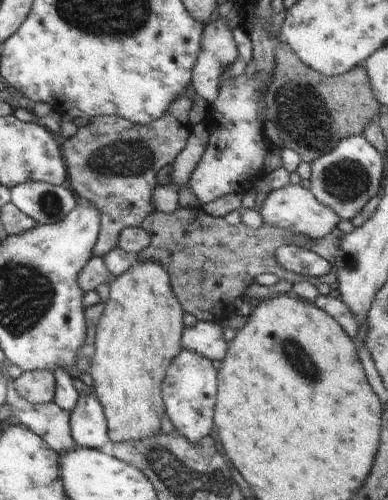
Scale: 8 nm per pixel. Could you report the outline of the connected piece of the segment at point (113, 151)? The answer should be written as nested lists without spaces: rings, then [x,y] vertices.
[[[184,92],[160,119],[146,125],[133,124],[118,116],[89,118],[87,125],[79,127],[76,134],[63,143],[63,156],[67,163],[73,193],[80,197],[81,201],[88,200],[99,212],[101,228],[93,256],[101,258],[107,256],[119,244],[119,237],[124,228],[140,228],[147,216],[154,211],[154,191],[159,187],[156,183],[156,173],[165,165],[175,163],[194,130],[188,118],[192,103]]]

